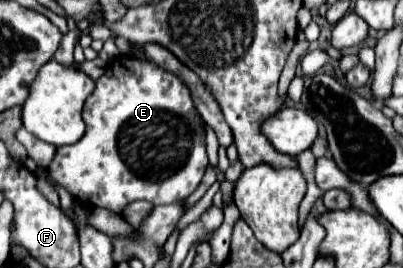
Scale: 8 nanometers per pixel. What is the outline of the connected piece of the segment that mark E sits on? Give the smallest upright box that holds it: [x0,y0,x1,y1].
[47,56,209,214]

